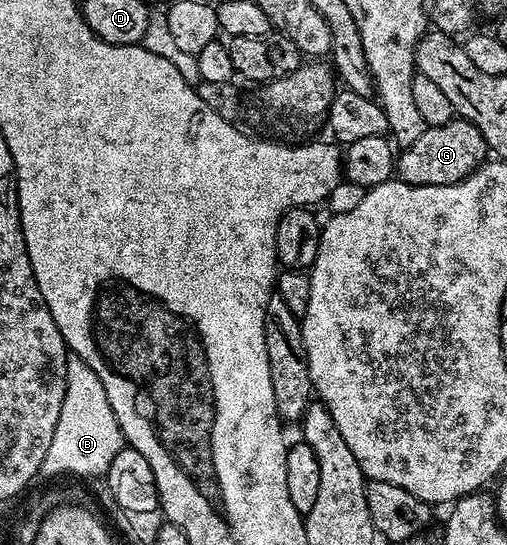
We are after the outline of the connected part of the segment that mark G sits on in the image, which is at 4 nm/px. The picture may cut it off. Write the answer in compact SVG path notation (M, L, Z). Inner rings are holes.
M453 118L442 126L425 127L422 138L399 153L395 161L395 175L414 186L456 184L485 163L488 155L488 143L482 138L478 126L469 120Z

